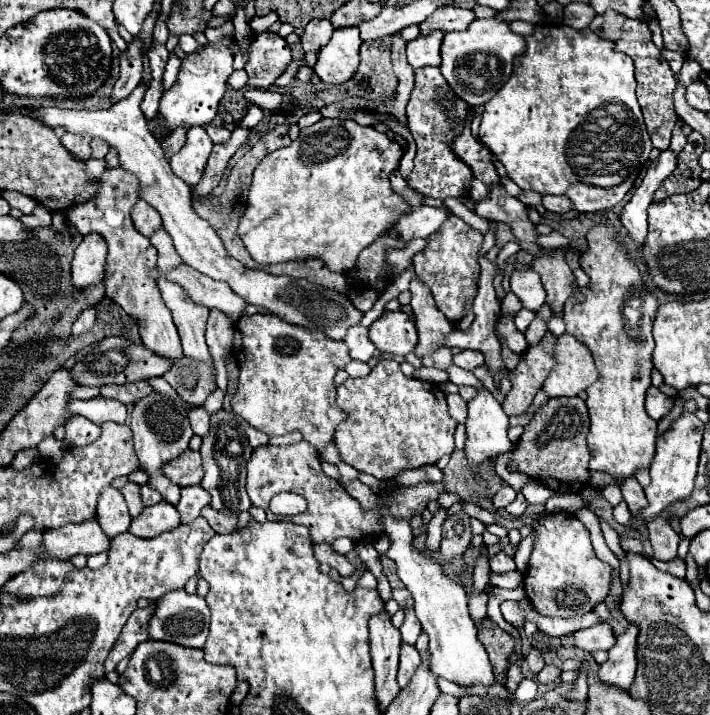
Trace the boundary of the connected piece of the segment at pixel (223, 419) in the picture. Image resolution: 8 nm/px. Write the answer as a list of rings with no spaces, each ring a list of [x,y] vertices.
[[[220,410],[212,418],[212,432],[202,438],[202,464],[204,464],[204,478],[200,482],[206,492],[210,492],[212,502],[210,506],[222,514],[240,514],[244,510],[250,510],[252,502],[248,500],[244,482],[246,482],[246,464],[250,460],[252,448],[248,444],[248,436],[244,428],[238,424],[238,420],[228,412]]]

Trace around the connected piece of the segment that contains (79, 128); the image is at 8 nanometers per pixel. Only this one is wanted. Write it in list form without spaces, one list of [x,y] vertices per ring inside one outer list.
[[[140,84],[136,88],[136,92],[132,92],[132,96],[128,96],[128,100],[122,100],[120,104],[114,104],[108,110],[96,110],[96,112],[38,106],[38,108],[32,108],[32,118],[42,122],[44,126],[64,128],[66,132],[76,134],[76,136],[98,138],[98,140],[104,140],[110,148],[116,148],[118,158],[120,158],[120,168],[138,178],[138,182],[140,182],[138,196],[160,212],[164,230],[170,234],[170,238],[176,246],[176,252],[188,266],[192,266],[194,270],[198,270],[214,280],[224,280],[248,304],[260,306],[260,308],[268,310],[270,314],[278,316],[280,320],[286,320],[288,324],[302,326],[308,330],[320,330],[332,340],[342,340],[346,336],[346,330],[350,326],[360,324],[362,316],[364,316],[364,312],[358,310],[344,294],[340,294],[332,288],[312,284],[310,280],[298,280],[298,278],[290,278],[290,276],[274,276],[264,270],[246,268],[238,260],[234,260],[226,254],[218,234],[210,228],[210,224],[206,220],[202,220],[194,212],[190,186],[184,184],[178,176],[174,176],[168,160],[164,158],[160,142],[148,132],[148,122],[140,110],[144,92],[146,92],[146,88],[144,88],[144,84]]]

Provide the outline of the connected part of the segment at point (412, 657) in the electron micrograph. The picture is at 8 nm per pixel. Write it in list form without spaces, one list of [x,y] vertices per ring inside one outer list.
[[[402,644],[402,650],[400,650],[400,670],[398,670],[398,686],[400,688],[404,688],[410,682],[414,670],[418,666],[420,666],[418,650],[414,646],[410,646],[410,644]]]

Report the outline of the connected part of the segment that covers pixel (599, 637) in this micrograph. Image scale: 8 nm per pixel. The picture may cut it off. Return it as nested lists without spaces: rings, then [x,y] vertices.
[[[598,622],[590,628],[578,630],[570,638],[574,640],[576,648],[582,648],[586,652],[608,650],[608,648],[612,648],[612,642],[616,642],[616,638],[614,638],[614,634],[606,622]]]

